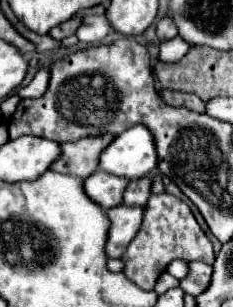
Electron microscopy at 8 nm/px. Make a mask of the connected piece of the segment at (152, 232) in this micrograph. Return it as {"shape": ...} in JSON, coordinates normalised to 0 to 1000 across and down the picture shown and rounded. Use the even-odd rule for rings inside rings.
{"shape":[[[700,625],[700,632],[648,632],[639,658],[614,691],[614,730],[545,801],[545,821],[519,834],[519,853],[536,860],[528,893],[579,919],[614,945],[657,945],[674,906],[708,886],[717,860],[751,840],[777,847],[854,847],[880,860],[914,860],[923,821],[914,795],[888,775],[888,762],[863,749],[854,723],[837,717],[820,678],[768,651],[760,638]]]}

